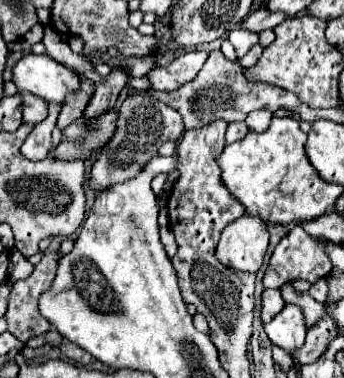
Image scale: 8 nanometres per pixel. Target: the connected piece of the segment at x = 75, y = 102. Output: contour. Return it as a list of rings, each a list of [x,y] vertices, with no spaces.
[[[82,77],[80,89],[76,93],[70,93],[66,97],[66,101],[62,103],[62,111],[58,115],[58,127],[60,129],[64,129],[66,125],[70,125],[74,119],[78,119],[84,113],[88,101],[92,97],[92,93],[94,93],[94,81],[90,81],[88,77]]]

